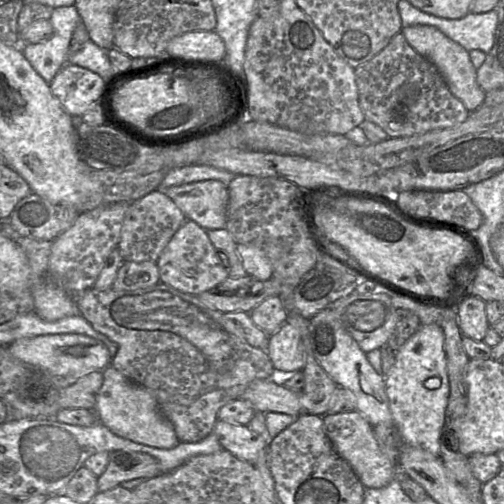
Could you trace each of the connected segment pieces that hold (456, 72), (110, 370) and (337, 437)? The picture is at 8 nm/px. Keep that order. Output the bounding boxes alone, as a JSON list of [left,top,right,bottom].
[[401,25,486,112],[94,365,178,449],[322,410,398,488]]

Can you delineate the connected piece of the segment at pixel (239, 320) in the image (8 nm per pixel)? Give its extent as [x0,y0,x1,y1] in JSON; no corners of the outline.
[220,313,269,350]

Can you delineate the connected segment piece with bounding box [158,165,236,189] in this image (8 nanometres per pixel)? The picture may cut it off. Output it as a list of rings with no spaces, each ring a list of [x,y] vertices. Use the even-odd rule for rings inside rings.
[[[189,165],[170,170],[158,189],[167,189],[173,186],[189,184],[204,180],[218,180],[228,185],[235,174],[208,165]]]

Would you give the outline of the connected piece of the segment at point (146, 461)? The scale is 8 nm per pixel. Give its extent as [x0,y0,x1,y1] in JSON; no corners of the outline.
[97,450,161,492]

